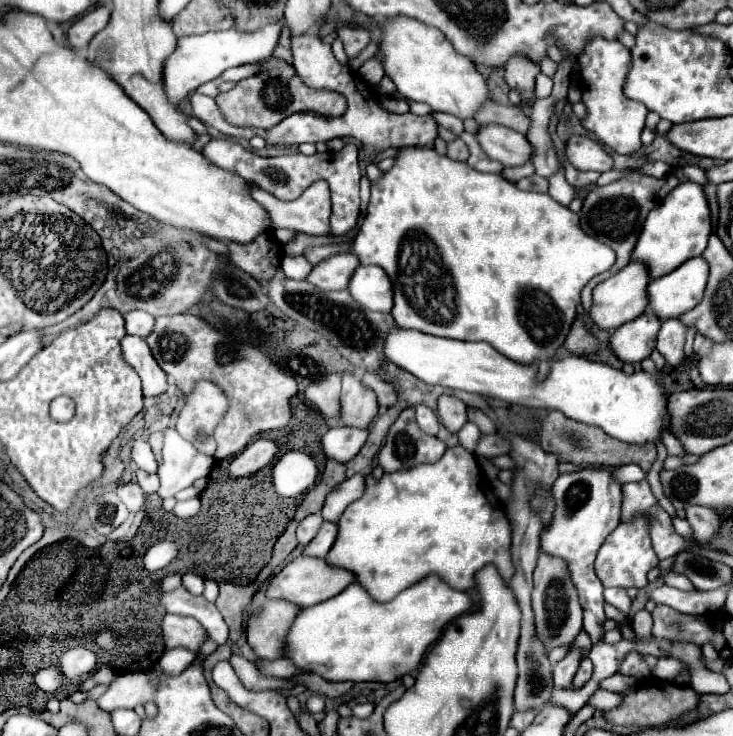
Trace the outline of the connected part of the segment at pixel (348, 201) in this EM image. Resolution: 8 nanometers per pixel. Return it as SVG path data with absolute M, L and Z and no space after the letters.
M213 138L209 144L203 148L203 154L207 160L211 160L215 166L229 170L237 176L241 176L245 182L251 182L265 192L277 196L279 200L295 200L305 186L311 186L311 182L325 180L331 190L331 236L343 236L349 230L355 228L357 216L359 216L359 180L361 180L361 170L359 170L359 160L357 160L357 146L355 144L345 144L339 152L325 152L325 154L289 154L289 156L277 156L277 158L261 158L253 152L243 150L237 142L229 138Z

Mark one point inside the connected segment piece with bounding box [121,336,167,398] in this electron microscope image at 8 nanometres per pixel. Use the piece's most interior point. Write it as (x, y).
(135, 350)

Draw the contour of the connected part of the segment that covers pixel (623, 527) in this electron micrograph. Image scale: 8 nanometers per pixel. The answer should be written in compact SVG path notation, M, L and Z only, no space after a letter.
M639 514L629 522L619 522L617 530L607 536L603 546L599 548L595 560L595 572L605 588L619 586L619 588L645 588L647 586L647 572L659 564L657 554L653 552L651 538L649 538L649 518Z

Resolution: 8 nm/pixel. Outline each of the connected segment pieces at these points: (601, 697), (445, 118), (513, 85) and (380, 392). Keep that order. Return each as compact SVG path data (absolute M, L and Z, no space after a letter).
M599 688L588 701L588 704L593 704L599 710L613 710L615 706L619 706L623 702L620 693L610 692Z
M433 112L433 118L437 120L437 124L445 126L447 130L455 132L455 134L461 134L463 132L463 122L459 118L455 118L453 114L443 114L443 112Z
M515 56L505 70L505 80L509 84L511 90L519 90L521 94L521 104L531 104L531 100L535 98L535 78L539 74L539 66Z
M365 372L365 374L361 376L361 382L377 394L379 404L381 404L383 410L385 410L385 408L391 408L391 406L397 402L397 390L395 390L395 386L393 386L391 382L385 382L379 374Z

